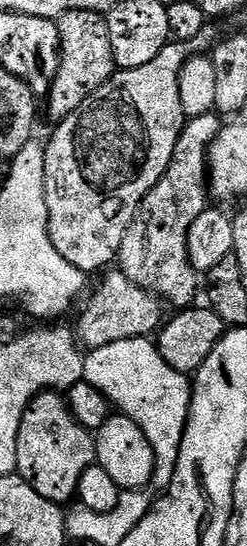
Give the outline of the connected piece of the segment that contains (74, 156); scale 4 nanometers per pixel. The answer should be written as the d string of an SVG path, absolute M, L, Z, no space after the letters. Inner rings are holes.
M208 23L201 31L201 35L197 35L197 39L192 41L172 40L163 48L161 55L157 55L157 59L152 59L149 63L145 63L145 67L133 67L132 69L119 69L111 76L101 87L97 87L97 91L93 91L93 95L89 95L89 99L85 99L85 103L81 103L81 107L77 107L77 111L73 111L73 115L69 115L64 121L58 122L54 126L55 134L45 141L45 203L49 207L49 233L53 239L53 245L57 247L57 251L61 251L61 255L65 259L69 259L69 263L73 263L73 267L77 267L82 273L94 275L98 269L106 270L107 264L114 262L119 256L119 248L125 239L125 235L129 231L129 227L135 218L135 212L139 209L139 204L145 199L145 195L159 180L165 175L165 171L170 167L173 159L173 151L177 151L177 139L181 139L183 129L187 126L188 117L181 107L181 91L179 90L179 76L181 75L181 67L185 67L185 63L191 57L203 55L208 52L216 44L214 24Z

